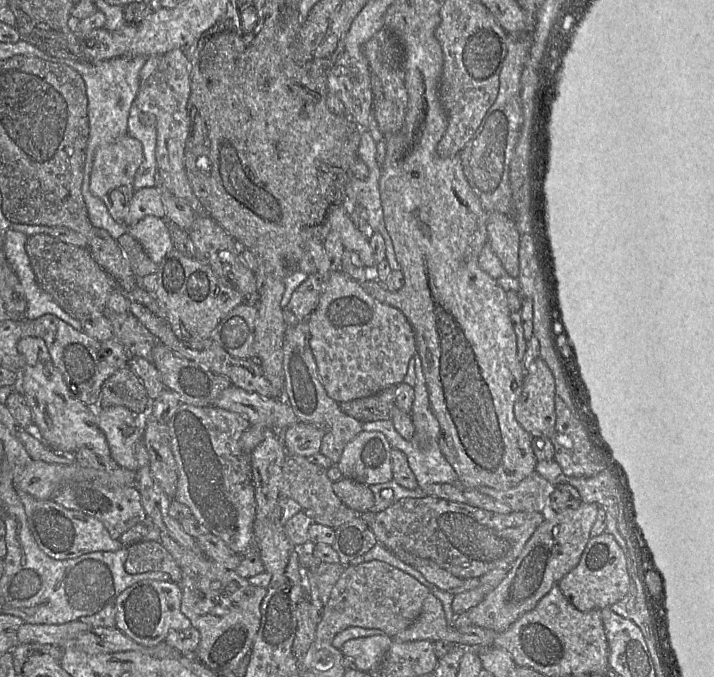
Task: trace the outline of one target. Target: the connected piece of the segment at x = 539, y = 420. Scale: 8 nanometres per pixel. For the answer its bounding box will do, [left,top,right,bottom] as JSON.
[514,357,556,439]

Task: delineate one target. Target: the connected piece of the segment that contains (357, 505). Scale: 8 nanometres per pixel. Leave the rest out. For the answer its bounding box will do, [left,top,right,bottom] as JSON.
[332,477,374,514]

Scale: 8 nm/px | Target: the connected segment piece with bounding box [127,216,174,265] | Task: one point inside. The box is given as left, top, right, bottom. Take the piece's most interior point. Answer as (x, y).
(151, 232)

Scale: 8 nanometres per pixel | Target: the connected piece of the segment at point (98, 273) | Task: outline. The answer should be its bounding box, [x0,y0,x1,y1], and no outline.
[25,234,118,321]

